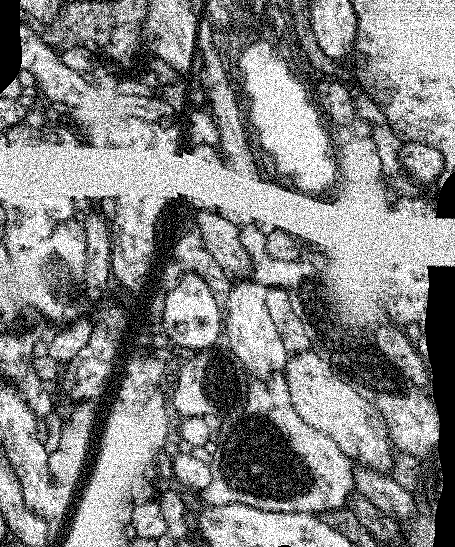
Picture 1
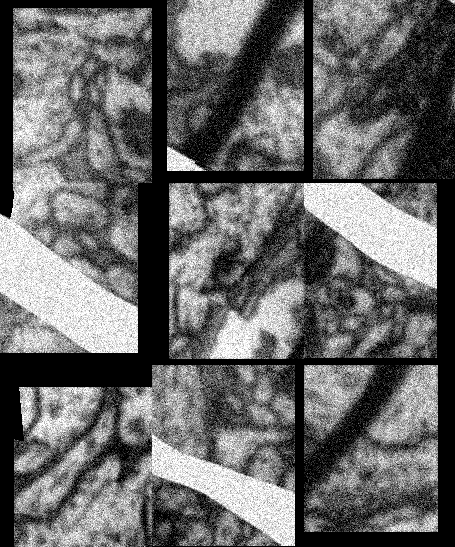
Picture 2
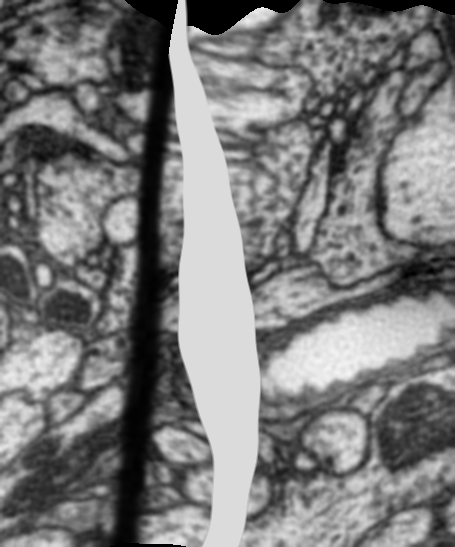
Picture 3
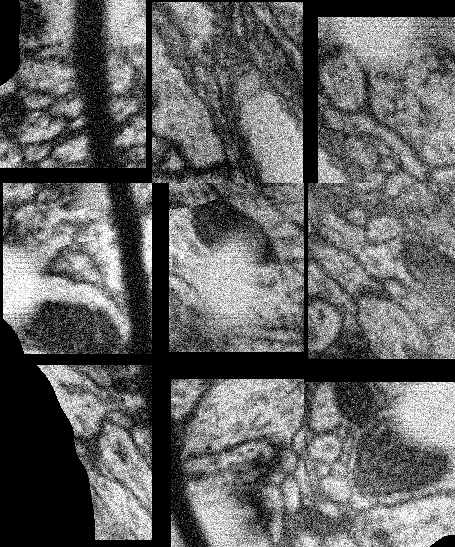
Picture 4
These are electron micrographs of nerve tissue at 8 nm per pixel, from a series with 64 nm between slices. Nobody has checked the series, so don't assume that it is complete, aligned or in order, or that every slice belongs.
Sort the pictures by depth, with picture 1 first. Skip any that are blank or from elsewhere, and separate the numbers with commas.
1, 4, 2, 3

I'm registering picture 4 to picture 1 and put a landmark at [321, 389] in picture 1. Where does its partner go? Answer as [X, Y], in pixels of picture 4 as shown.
[453, 348]

